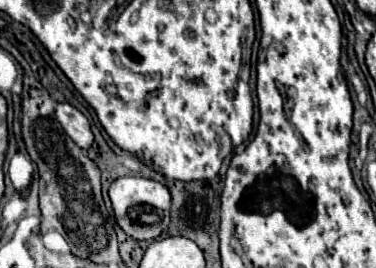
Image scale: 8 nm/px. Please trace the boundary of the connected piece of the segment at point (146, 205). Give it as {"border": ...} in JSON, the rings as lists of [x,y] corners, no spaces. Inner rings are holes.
{"border":[[[120,177],[116,179],[108,189],[112,211],[116,217],[116,223],[122,227],[122,231],[136,239],[136,241],[152,241],[158,239],[170,223],[170,193],[168,189],[152,179],[144,177]]]}

